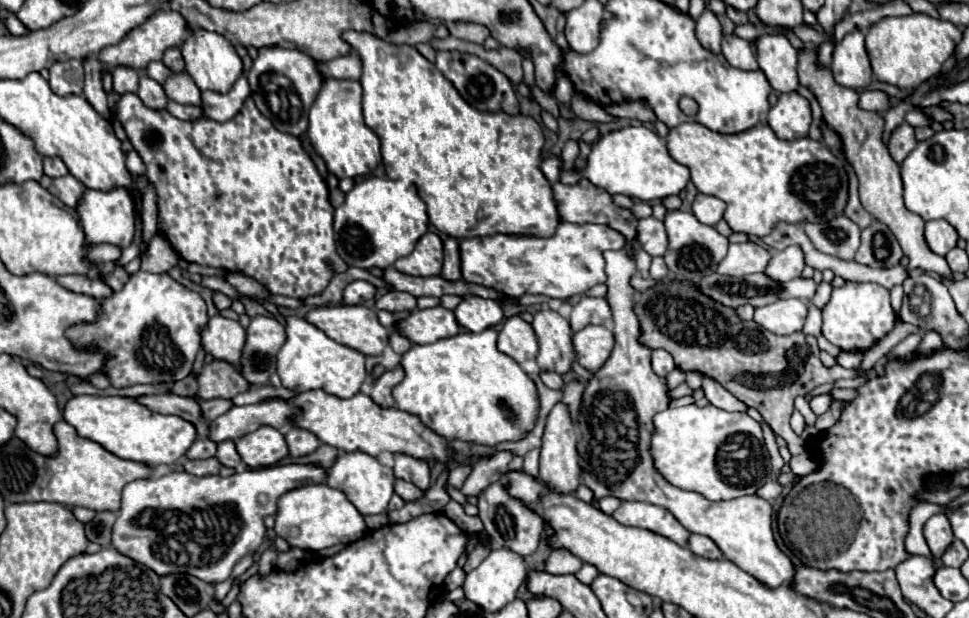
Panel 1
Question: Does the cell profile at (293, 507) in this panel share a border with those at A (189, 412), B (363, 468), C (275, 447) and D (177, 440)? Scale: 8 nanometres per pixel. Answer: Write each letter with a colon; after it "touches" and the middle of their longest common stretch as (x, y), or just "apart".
A: apart
B: touches (345, 497)
C: apart
D: apart

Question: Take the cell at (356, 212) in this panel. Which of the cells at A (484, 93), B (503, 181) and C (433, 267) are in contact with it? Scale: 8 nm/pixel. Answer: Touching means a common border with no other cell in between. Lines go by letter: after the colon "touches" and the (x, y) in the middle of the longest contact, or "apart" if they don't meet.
A: apart
B: touches (417, 193)
C: touches (413, 248)

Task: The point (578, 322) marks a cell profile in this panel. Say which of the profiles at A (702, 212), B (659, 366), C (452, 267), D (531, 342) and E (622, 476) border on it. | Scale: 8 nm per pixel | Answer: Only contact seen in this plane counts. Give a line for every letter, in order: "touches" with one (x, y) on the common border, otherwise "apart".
A: apart
B: apart
C: apart
D: apart
E: touches (609, 307)

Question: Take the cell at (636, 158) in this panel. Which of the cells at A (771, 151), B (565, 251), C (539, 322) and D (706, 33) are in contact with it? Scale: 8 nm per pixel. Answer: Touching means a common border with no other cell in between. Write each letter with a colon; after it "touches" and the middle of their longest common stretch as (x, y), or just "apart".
A: touches (677, 161)
B: apart
C: apart
D: apart

